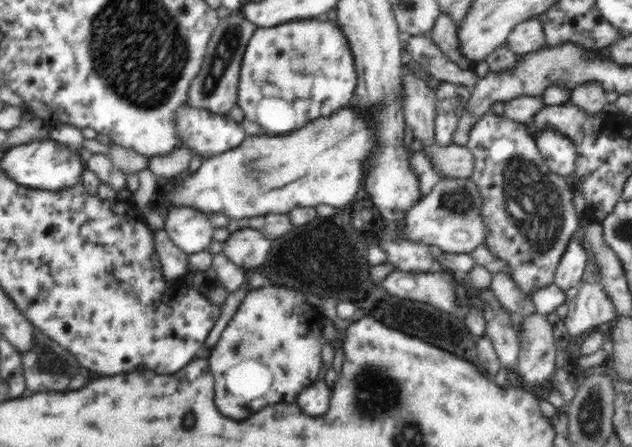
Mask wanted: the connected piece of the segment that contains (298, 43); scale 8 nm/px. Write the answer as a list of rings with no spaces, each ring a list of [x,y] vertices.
[[[299,20],[299,22],[293,21],[281,26],[275,26],[274,28],[255,29],[249,42],[247,42],[243,56],[241,56],[237,92],[235,92],[235,104],[243,110],[244,118],[260,124],[261,128],[265,130],[265,134],[269,136],[279,136],[293,132],[297,129],[302,129],[305,125],[309,125],[310,122],[317,121],[318,118],[333,117],[335,113],[347,109],[349,100],[351,100],[351,94],[353,94],[353,88],[355,88],[355,67],[353,66],[353,57],[351,49],[347,44],[347,39],[345,39],[345,35],[340,28],[335,28],[331,22]]]

